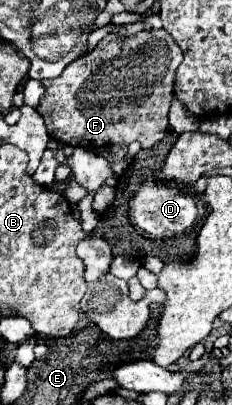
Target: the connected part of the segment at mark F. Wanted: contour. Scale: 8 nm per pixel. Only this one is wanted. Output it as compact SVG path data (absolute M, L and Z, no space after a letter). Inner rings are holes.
M165 29L141 31L135 37L107 35L99 45L65 67L65 71L55 79L43 79L45 95L37 105L37 111L45 119L47 131L53 139L71 145L99 151L109 145L129 145L139 141L143 149L155 147L165 139L169 129L169 105L173 99L175 71L181 65L181 49Z

